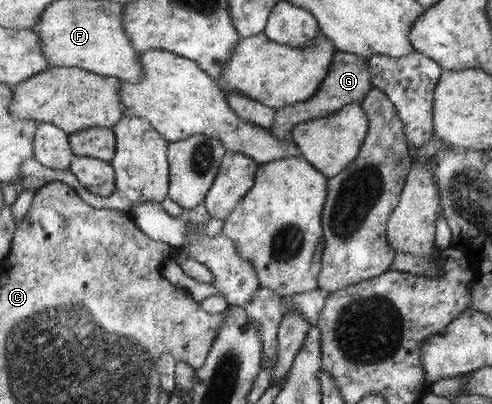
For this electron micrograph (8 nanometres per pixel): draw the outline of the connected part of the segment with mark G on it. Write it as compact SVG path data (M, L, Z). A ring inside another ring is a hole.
M337 50L327 78L323 80L319 92L311 99L308 99L308 101L278 109L276 111L274 125L272 125L270 132L280 144L284 144L286 148L291 148L293 146L291 134L297 126L308 121L329 117L350 103L362 103L371 90L371 87L370 67L368 67L366 59L362 56Z

